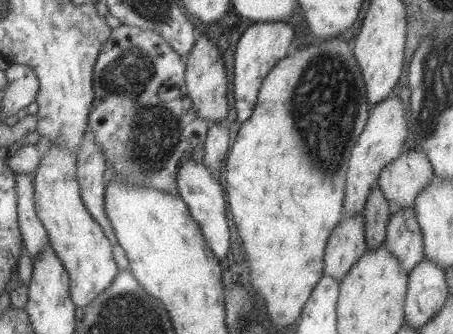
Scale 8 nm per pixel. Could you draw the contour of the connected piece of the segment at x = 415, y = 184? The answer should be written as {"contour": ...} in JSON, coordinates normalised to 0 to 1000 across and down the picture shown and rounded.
{"contour":[[[901,437],[865,485],[843,500],[830,551],[859,611],[909,620],[914,596],[956,530],[945,473]]]}

